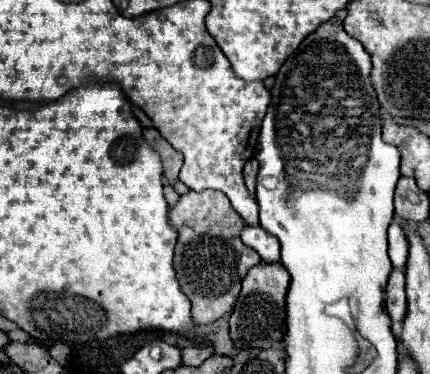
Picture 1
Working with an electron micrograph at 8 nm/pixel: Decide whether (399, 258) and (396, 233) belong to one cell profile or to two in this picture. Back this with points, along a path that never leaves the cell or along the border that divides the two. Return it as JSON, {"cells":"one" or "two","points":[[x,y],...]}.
{"cells":"one","points":[[396,246]]}

